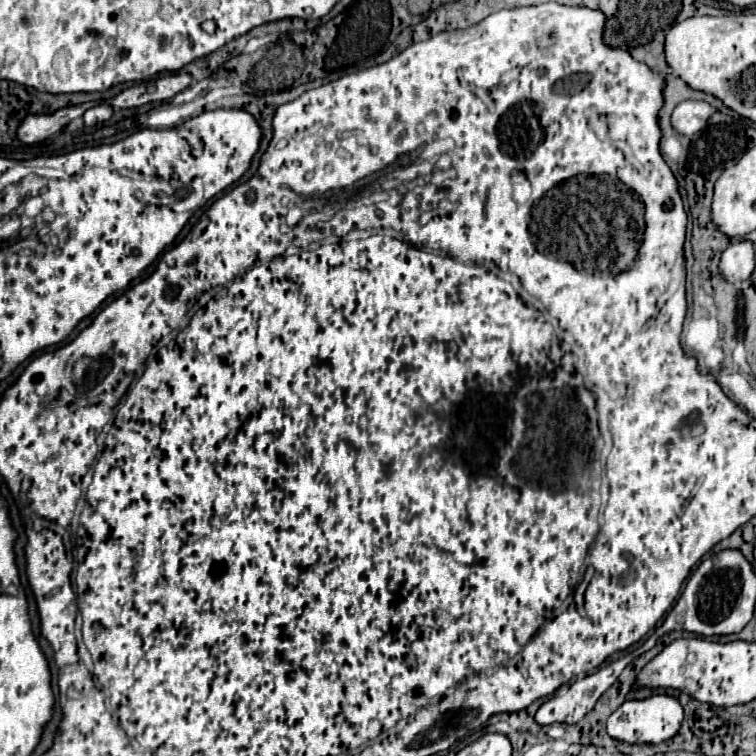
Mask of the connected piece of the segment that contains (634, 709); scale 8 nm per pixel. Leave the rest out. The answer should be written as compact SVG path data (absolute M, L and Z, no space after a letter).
M659 694L647 700L629 700L621 708L617 708L607 720L607 734L613 740L627 744L661 744L671 740L679 732L681 720L683 720L681 704L673 696Z

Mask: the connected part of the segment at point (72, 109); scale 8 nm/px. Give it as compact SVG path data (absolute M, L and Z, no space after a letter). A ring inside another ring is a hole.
M87 102L81 106L67 106L57 110L55 114L49 116L27 116L21 126L17 129L17 137L25 144L40 143L49 138L51 134L59 132L61 128L65 128L71 120L75 120L77 116L83 116L83 112L91 106L97 106L101 102Z

